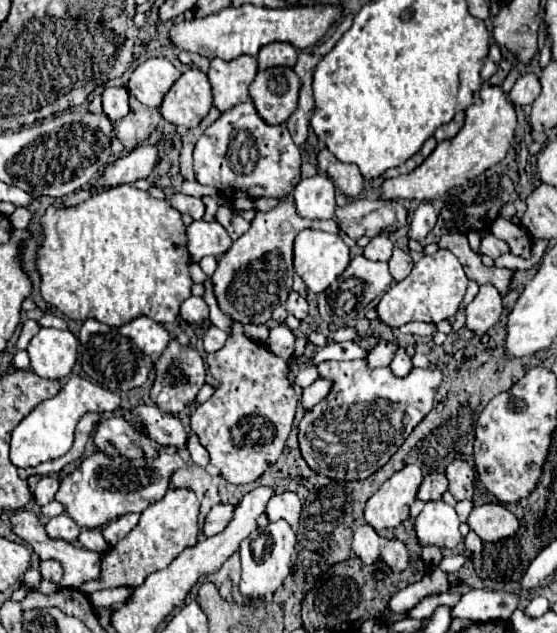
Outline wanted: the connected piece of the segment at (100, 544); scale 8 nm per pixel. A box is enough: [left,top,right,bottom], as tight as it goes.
[78,529,109,553]

